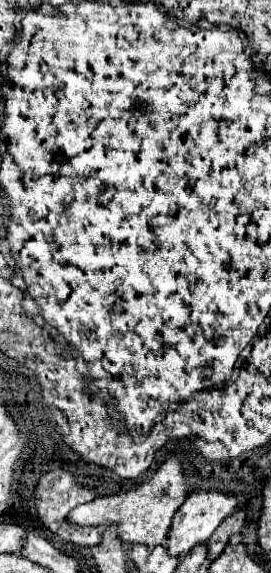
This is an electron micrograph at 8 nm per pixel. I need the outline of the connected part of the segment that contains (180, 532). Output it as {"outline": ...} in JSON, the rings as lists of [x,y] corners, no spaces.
{"outline":[[[194,492],[186,498],[186,502],[176,510],[172,526],[170,526],[170,534],[166,540],[166,548],[170,556],[180,556],[184,552],[190,552],[196,544],[202,544],[204,540],[208,540],[212,536],[212,532],[218,528],[218,524],[230,516],[230,512],[236,510],[236,496],[228,496],[222,492]]]}

